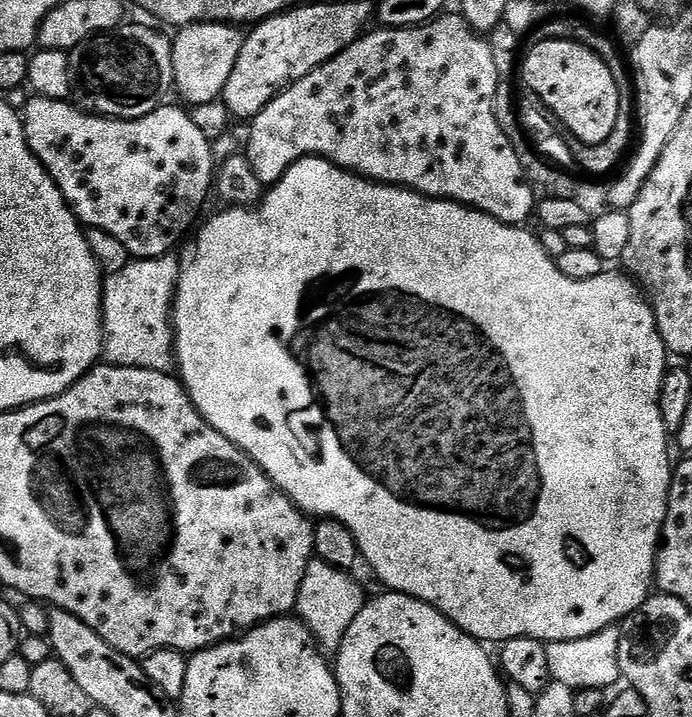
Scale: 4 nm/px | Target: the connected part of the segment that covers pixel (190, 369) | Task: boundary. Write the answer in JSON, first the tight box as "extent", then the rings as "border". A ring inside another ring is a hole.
{"extent":[172,156,674,642],"border":[[[303,156],[301,160],[295,160],[284,171],[280,181],[265,191],[259,204],[228,206],[225,209],[225,212],[210,217],[204,225],[199,225],[200,233],[199,228],[195,233],[196,249],[188,261],[183,261],[176,283],[176,299],[172,301],[172,330],[178,376],[204,420],[210,422],[210,426],[214,426],[218,434],[230,438],[234,446],[243,450],[270,477],[272,483],[292,499],[301,512],[312,518],[342,522],[346,530],[354,534],[356,551],[362,557],[363,563],[365,560],[372,567],[373,574],[385,584],[385,589],[413,596],[434,606],[466,635],[481,642],[503,642],[523,636],[545,642],[586,638],[590,634],[598,634],[603,628],[619,625],[648,601],[654,588],[656,550],[660,546],[660,532],[664,528],[668,491],[674,471],[674,460],[668,457],[670,433],[662,422],[660,409],[660,391],[664,374],[670,367],[670,353],[658,334],[651,307],[646,306],[643,299],[636,300],[638,288],[635,283],[629,282],[622,274],[618,277],[605,274],[590,278],[586,282],[566,278],[566,274],[558,270],[555,259],[548,256],[546,250],[542,250],[539,239],[533,233],[531,236],[527,232],[527,227],[503,224],[477,208],[467,208],[466,205],[456,204],[452,200],[436,200],[433,196],[423,196],[411,188],[377,184],[374,180],[367,180],[365,176],[357,176],[347,168],[331,164],[320,156]]]}

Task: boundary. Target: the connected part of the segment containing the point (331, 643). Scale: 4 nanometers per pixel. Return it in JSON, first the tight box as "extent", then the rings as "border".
{"extent":[294,558,366,654],"border":[[[313,558],[308,563],[306,578],[302,578],[294,612],[312,631],[320,651],[325,654],[334,654],[340,649],[346,638],[346,630],[350,630],[350,622],[354,622],[354,618],[358,618],[364,609],[366,595],[354,577],[355,575]]]}

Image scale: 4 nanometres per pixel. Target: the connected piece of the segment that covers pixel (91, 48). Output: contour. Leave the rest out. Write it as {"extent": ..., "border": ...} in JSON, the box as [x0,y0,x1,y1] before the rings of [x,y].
{"extent":[68,22,174,120],"border":[[[125,22],[111,32],[102,32],[83,40],[68,53],[72,95],[76,107],[93,116],[108,116],[112,120],[137,120],[161,107],[173,91],[174,66],[172,65],[172,40],[152,28]]]}

